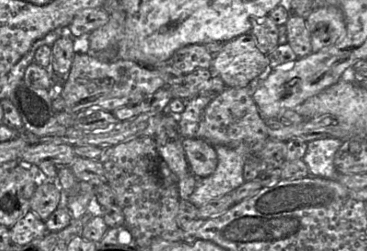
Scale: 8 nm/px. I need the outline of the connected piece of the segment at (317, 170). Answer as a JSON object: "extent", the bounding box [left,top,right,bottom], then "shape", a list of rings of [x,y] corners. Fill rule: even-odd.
{"extent":[302,138,342,180],"shape":[[[338,138],[309,141],[302,159],[307,164],[310,175],[335,180],[339,173],[334,165],[334,157],[342,143]]]}

